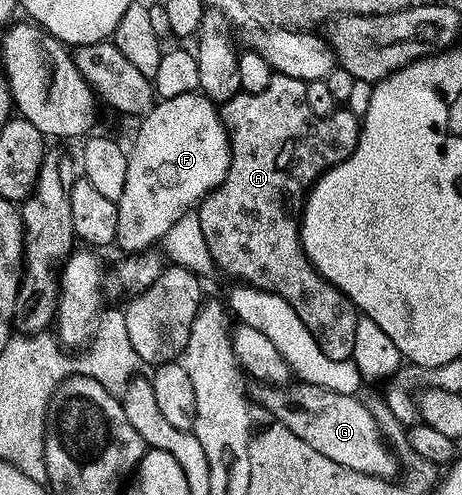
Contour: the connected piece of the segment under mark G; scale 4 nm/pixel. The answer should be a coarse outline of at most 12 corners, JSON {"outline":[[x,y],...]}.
{"outline":[[275,387],[263,409],[342,467],[388,479],[400,459],[358,396]]}

